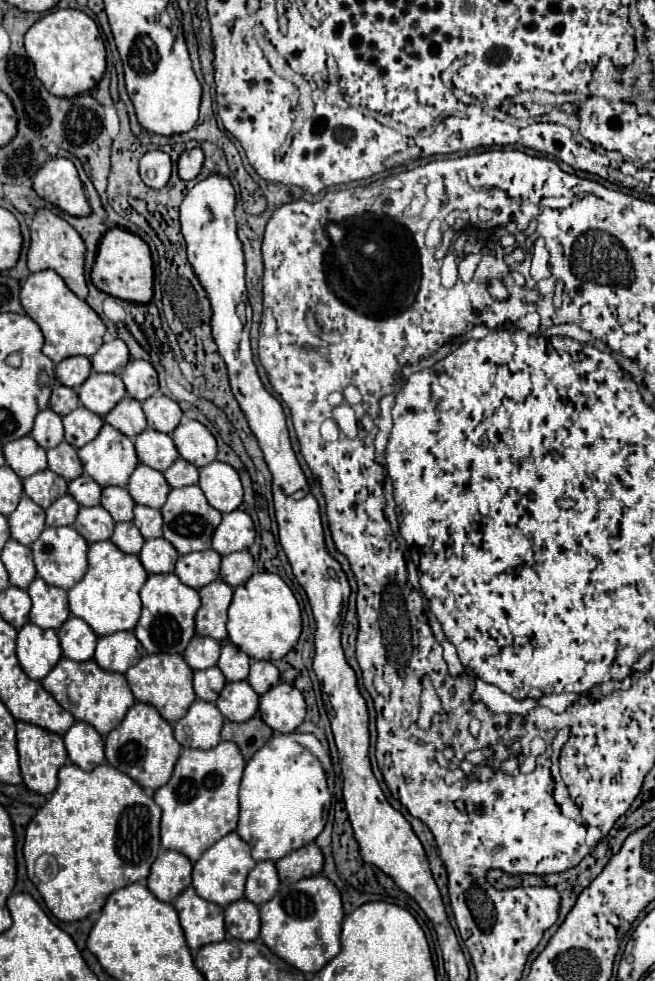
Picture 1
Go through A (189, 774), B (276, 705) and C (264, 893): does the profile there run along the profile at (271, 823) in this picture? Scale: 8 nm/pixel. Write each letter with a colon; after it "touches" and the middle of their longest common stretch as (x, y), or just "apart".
A: touches (238, 797)
B: touches (284, 733)
C: touches (265, 860)

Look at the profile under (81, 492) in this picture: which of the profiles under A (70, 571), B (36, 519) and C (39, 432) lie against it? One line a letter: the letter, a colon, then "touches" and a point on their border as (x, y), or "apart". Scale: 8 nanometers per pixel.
A: apart
B: apart
C: apart

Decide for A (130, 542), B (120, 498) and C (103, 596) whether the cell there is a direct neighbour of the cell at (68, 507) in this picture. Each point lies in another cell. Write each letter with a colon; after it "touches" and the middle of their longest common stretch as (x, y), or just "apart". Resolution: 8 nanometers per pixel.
A: apart
B: apart
C: apart

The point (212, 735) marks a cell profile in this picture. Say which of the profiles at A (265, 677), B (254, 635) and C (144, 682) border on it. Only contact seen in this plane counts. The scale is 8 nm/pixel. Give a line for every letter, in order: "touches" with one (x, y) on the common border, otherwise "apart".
A: apart
B: apart
C: touches (186, 712)

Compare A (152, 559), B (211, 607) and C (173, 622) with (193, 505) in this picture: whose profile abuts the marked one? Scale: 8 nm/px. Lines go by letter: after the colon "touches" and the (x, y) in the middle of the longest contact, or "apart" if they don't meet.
A: touches (171, 544)
B: apart
C: apart

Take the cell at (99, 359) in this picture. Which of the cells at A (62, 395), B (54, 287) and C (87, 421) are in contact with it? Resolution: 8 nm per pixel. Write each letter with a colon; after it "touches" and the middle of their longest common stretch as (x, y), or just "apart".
A: apart
B: touches (98, 347)
C: apart

